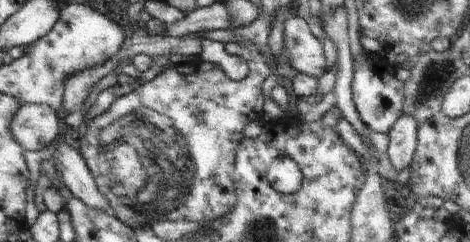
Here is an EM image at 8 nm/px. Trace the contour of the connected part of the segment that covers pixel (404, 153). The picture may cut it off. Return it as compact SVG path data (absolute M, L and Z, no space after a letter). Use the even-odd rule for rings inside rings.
M402 114L394 126L388 130L388 158L392 168L398 172L402 170L408 162L412 162L414 150L418 146L418 122L414 116Z

